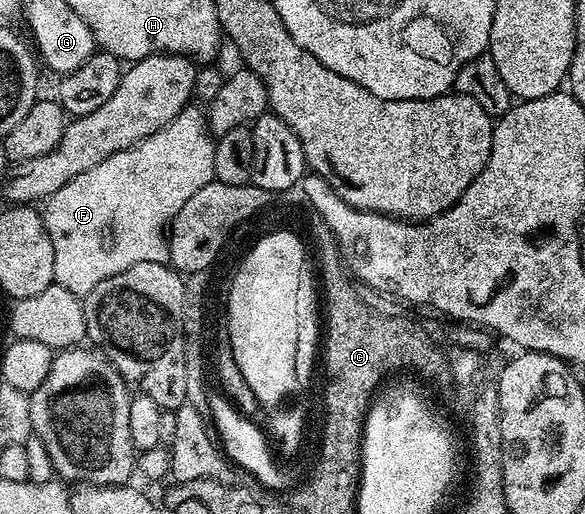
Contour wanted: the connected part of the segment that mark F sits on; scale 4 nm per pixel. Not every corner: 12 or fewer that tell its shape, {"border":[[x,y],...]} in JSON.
{"border":[[205,109],[43,201],[55,283],[83,298],[169,263],[172,221],[213,183]]}

